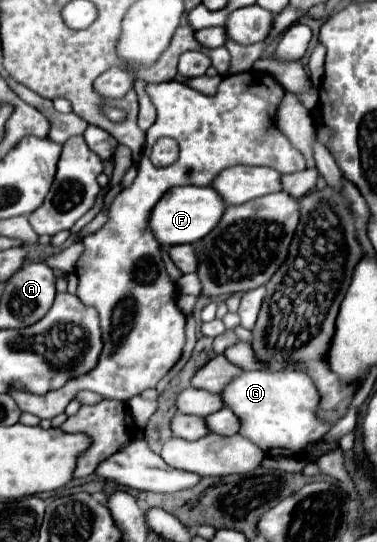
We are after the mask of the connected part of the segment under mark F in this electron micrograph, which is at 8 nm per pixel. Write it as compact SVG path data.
M194 185L172 187L154 205L150 213L152 217L148 217L148 227L154 231L160 245L196 243L198 239L208 235L212 227L216 227L216 223L220 221L220 215L224 213L224 207L226 207L224 201L220 199L220 195L216 195L212 187L194 187Z

